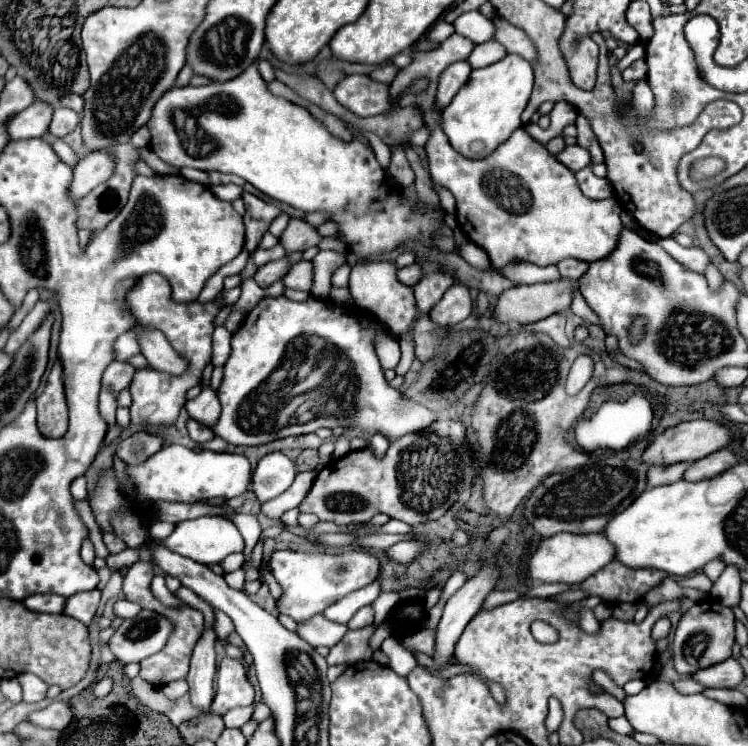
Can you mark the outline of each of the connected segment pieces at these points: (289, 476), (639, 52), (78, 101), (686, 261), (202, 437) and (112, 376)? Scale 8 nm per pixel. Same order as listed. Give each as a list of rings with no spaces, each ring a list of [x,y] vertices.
[[[271,452],[257,462],[251,490],[259,502],[267,502],[283,494],[295,480],[295,464],[281,452]]]
[[[637,42],[635,46],[631,46],[631,48],[629,48],[627,56],[619,62],[619,70],[625,70],[629,64],[633,64],[633,62],[635,62],[635,60],[639,60],[639,58],[643,58],[645,54],[645,44],[643,44],[643,42]]]
[[[69,94],[69,96],[63,96],[63,98],[59,100],[59,104],[61,104],[61,106],[69,106],[69,108],[73,108],[75,112],[81,114],[81,110],[83,110],[83,96],[79,96],[79,94]]]
[[[663,238],[663,240],[657,240],[657,242],[659,242],[659,246],[663,246],[663,250],[671,258],[675,258],[685,268],[691,268],[691,270],[695,270],[699,274],[705,272],[705,266],[709,264],[709,258],[707,258],[707,254],[701,248],[697,248],[697,246],[693,246],[693,248],[679,246],[673,238]]]
[[[193,418],[189,420],[187,430],[189,430],[189,436],[191,436],[195,442],[199,442],[199,444],[209,442],[209,440],[213,440],[213,438],[215,438],[215,434],[211,432],[211,428],[207,428],[207,426],[199,424],[199,422],[197,422],[197,420],[193,420]]]
[[[111,362],[103,374],[103,386],[99,396],[99,412],[107,424],[115,424],[117,396],[121,390],[129,388],[135,376],[135,368],[129,362]]]

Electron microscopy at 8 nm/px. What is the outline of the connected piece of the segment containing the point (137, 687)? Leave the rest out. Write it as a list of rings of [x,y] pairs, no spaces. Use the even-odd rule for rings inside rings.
[[[141,676],[133,678],[133,692],[139,698],[139,702],[143,702],[145,706],[149,706],[155,712],[169,712],[169,708],[175,704],[171,698],[167,698],[163,694],[161,686],[147,684],[147,680],[143,680]]]

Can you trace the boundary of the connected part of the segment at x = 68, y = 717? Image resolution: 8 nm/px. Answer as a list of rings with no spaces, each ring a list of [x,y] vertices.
[[[55,700],[53,704],[49,704],[45,710],[33,712],[29,716],[29,722],[39,724],[39,726],[47,726],[47,728],[55,728],[55,730],[65,730],[71,722],[73,722],[73,708],[67,702]]]

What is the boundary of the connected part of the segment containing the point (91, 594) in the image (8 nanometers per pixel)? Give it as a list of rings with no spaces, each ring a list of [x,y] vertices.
[[[97,588],[89,590],[89,592],[79,592],[71,598],[67,598],[65,614],[71,618],[77,618],[79,622],[89,626],[99,608],[99,600],[101,600],[101,592]]]

